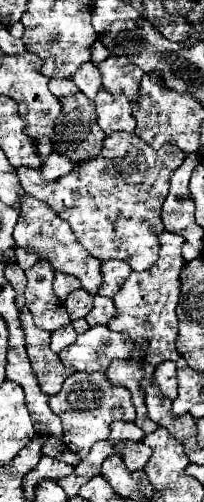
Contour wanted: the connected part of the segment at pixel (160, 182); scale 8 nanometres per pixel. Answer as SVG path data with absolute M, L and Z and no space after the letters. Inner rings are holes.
M114 132L104 138L98 156L82 162L68 176L54 182L44 182L36 168L20 166L16 172L24 190L52 206L72 226L78 242L94 258L118 258L128 262L134 272L142 272L158 260L158 236L164 232L162 204L168 196L170 178L184 158L186 154L176 144L164 144L154 150L136 134Z

